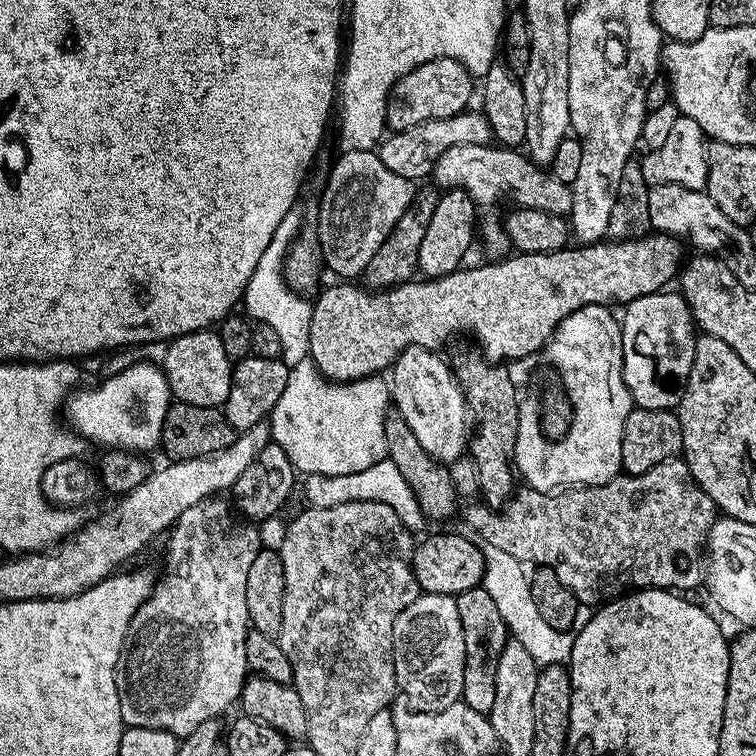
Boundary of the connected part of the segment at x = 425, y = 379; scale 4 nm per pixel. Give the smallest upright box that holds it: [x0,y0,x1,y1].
[390,348,470,462]

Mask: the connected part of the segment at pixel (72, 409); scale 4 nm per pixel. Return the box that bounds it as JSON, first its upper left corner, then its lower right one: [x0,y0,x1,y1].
[66,364,174,454]

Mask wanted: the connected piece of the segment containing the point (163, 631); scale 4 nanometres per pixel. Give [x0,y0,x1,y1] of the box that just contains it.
[116,495,262,738]

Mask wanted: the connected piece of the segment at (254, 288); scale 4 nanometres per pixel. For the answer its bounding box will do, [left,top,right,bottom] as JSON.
[242,210,313,346]

